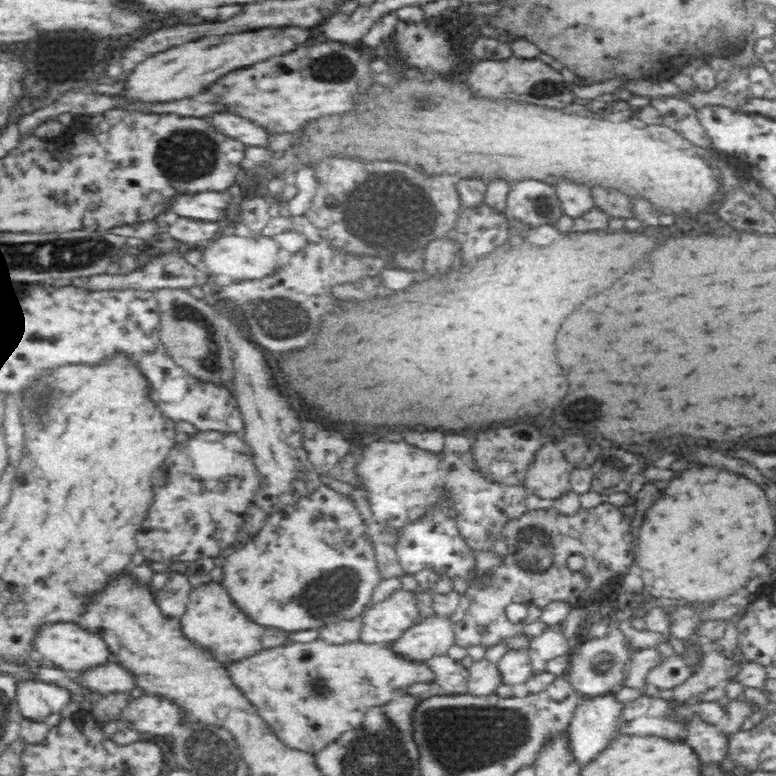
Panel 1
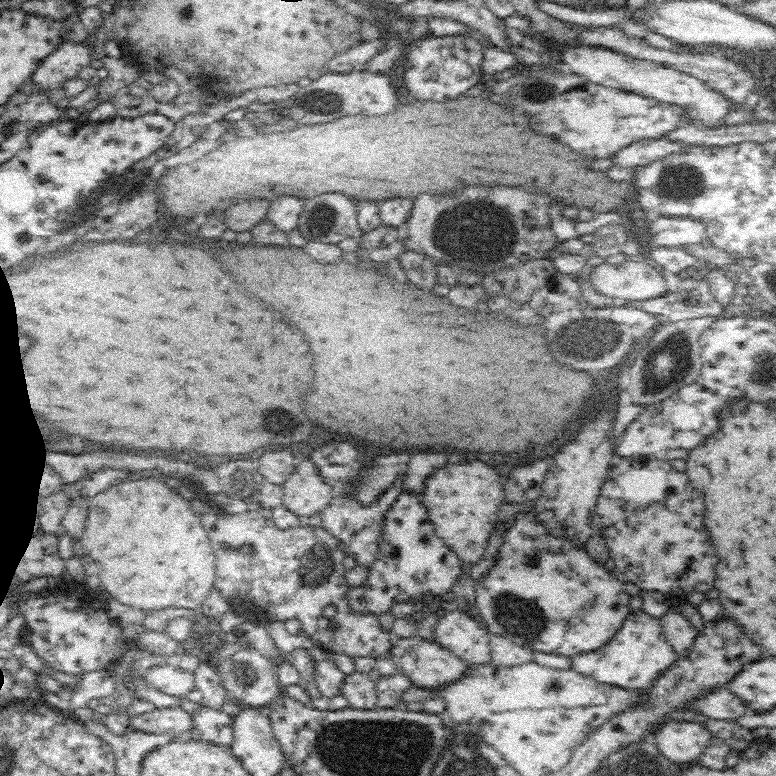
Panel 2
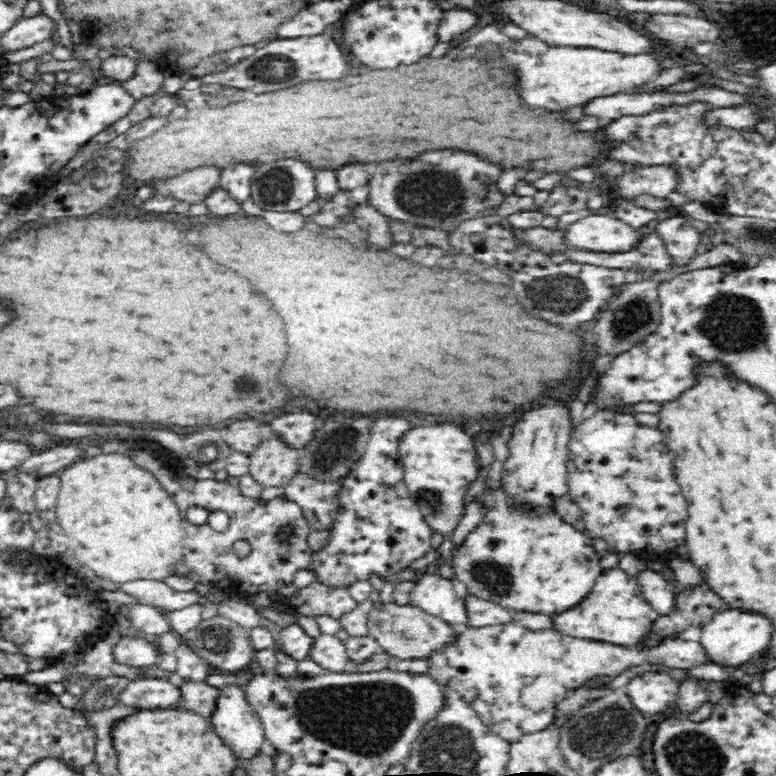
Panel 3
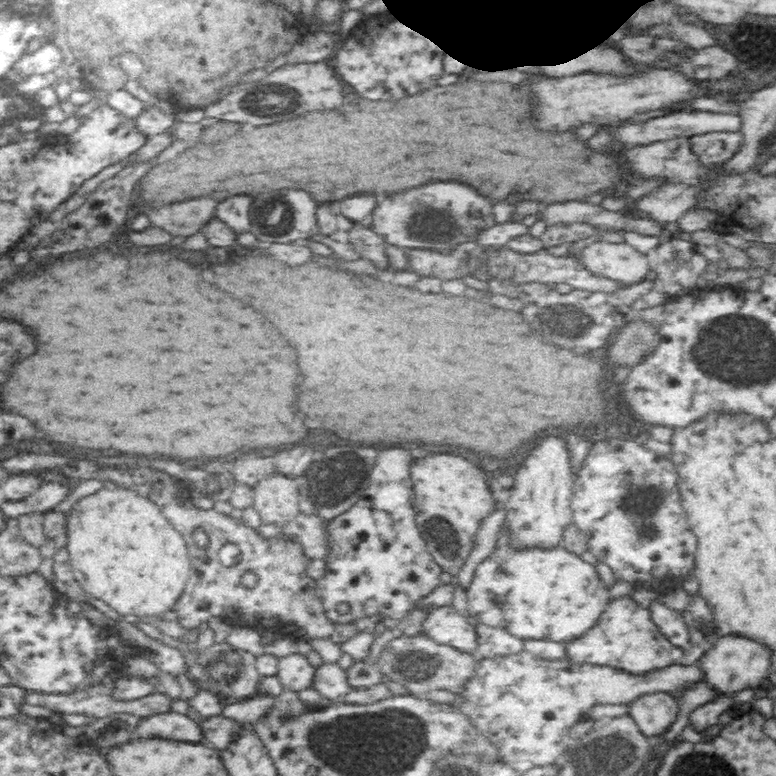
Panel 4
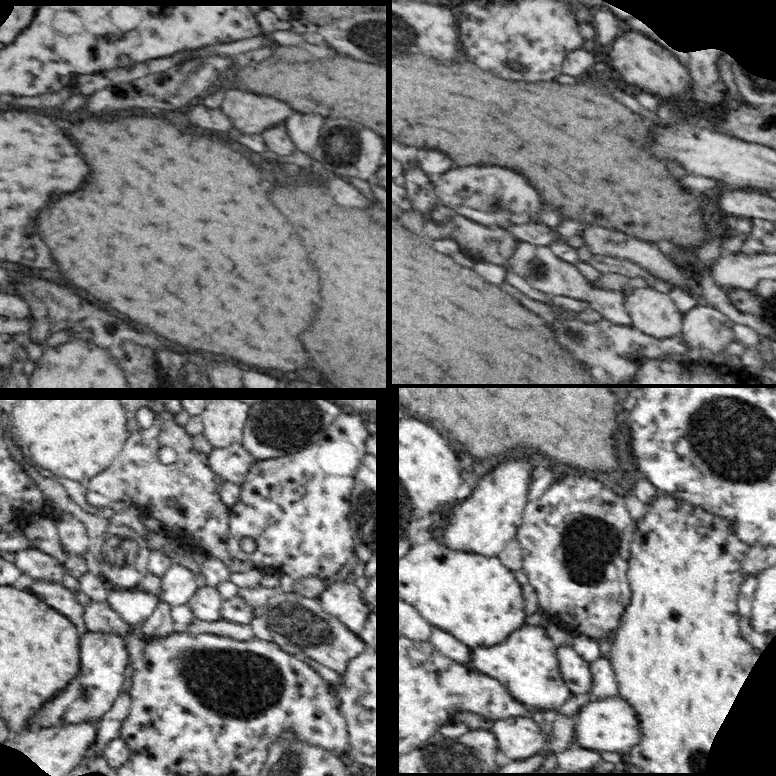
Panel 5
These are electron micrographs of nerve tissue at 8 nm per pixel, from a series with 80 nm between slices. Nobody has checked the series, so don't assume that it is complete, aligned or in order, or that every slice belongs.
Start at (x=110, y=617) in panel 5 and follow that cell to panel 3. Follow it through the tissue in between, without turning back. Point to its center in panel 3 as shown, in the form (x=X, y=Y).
(x=197, y=696)

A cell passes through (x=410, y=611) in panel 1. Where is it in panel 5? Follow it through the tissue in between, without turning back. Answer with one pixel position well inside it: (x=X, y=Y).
(x=343, y=601)

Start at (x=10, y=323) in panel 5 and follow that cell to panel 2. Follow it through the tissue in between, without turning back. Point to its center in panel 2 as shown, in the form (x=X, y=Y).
(x=107, y=477)

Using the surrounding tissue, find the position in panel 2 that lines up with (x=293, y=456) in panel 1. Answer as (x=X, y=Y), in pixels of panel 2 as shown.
(x=561, y=477)

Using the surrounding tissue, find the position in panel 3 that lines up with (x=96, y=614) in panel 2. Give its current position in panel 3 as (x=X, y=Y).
(x=68, y=586)

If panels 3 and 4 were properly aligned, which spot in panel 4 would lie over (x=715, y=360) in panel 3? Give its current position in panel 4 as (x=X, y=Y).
(x=719, y=383)

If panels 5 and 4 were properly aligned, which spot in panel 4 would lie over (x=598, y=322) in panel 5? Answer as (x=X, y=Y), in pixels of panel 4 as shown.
(x=576, y=295)

